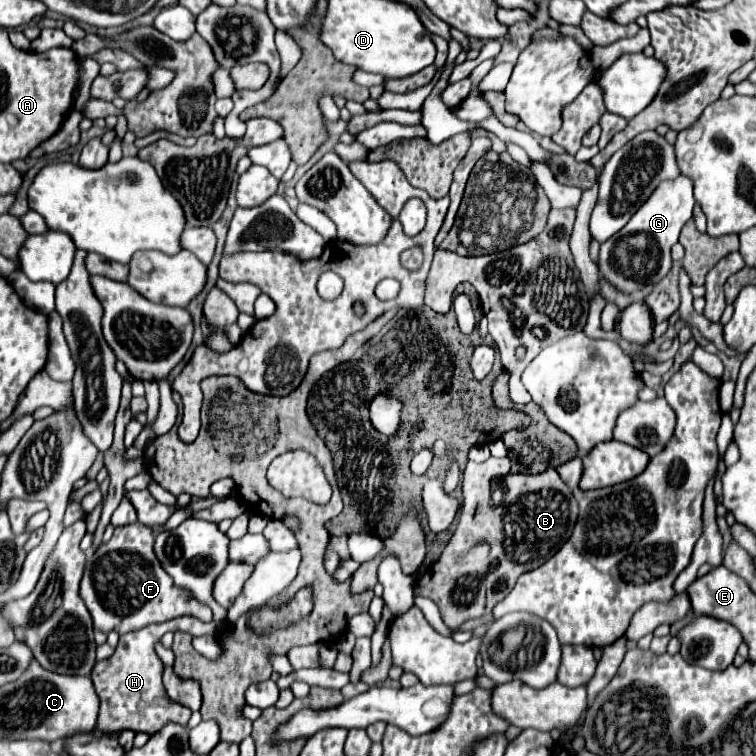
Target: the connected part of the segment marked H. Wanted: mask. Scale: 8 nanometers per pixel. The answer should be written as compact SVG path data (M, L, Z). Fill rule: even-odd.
M176 617L166 623L158 625L148 625L144 629L120 635L116 653L106 659L98 661L94 667L94 673L90 675L96 687L96 693L100 697L100 715L98 715L98 725L94 733L106 733L106 735L120 735L120 731L134 731L134 733L148 733L154 735L168 723L178 723L184 725L188 723L192 711L188 707L182 707L174 701L168 699L164 685L162 685L162 661L158 659L154 651L154 643L162 639L166 631L184 631L190 635L212 635L216 637L220 629L224 627L226 621L210 621L202 623L194 617Z

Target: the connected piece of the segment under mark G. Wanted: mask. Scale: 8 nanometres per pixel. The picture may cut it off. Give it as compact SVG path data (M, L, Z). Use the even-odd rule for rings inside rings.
M680 173L672 181L662 181L654 189L654 193L646 199L646 205L642 205L634 213L634 217L626 223L626 229L610 237L610 241L602 243L600 265L598 265L602 277L626 293L634 289L642 289L644 285L658 283L670 271L670 265L672 265L670 247L678 241L684 223L692 217L694 205L696 205L696 199L692 193L690 177ZM630 235L636 235L636 237L640 235L640 249L630 245L628 241ZM624 243L626 243L626 249L624 249Z

